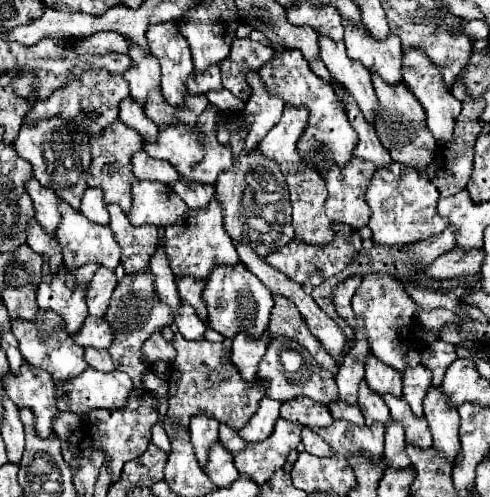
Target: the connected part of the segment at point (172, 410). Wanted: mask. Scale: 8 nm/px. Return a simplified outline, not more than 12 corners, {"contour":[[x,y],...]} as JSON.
{"contour":[[186,341],[168,391],[168,419],[194,415],[240,431],[264,397],[222,363],[222,343]]}

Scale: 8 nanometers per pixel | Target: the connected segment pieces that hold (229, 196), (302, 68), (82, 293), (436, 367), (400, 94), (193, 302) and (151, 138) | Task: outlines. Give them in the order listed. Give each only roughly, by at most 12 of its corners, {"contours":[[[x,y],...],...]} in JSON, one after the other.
{"contours":[[[258,149],[218,175],[232,241],[268,257],[294,239],[286,179]],[[298,51],[258,75],[308,109],[298,155],[314,171],[346,165],[358,143],[342,103]],[[44,263],[38,305],[56,311],[76,335],[88,317],[86,285],[96,263],[76,271],[78,283],[66,287],[66,271],[50,275]],[[438,339],[422,351],[422,365],[438,387],[452,361],[454,345]],[[372,79],[376,133],[396,163],[424,171],[436,143],[402,83]],[[176,279],[178,295],[194,307],[202,321],[208,319],[202,303],[204,283]],[[124,99],[120,121],[144,143],[158,139],[158,127],[146,119],[134,99]]]}

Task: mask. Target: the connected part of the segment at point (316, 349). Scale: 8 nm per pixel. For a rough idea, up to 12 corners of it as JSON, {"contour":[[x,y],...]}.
{"contour":[[274,295],[268,339],[294,339],[332,375],[334,359],[310,335],[294,303]]}

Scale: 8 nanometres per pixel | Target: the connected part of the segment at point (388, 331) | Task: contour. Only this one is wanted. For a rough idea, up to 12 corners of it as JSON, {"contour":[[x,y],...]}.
{"contour":[[366,275],[352,299],[372,355],[406,371],[416,305],[402,283]]}

